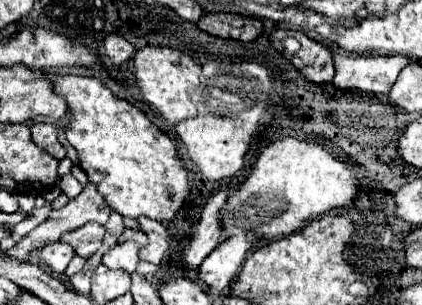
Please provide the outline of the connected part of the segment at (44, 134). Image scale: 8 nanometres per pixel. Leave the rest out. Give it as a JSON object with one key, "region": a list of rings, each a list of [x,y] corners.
{"region":[[[34,122],[34,124],[30,124],[30,132],[32,132],[32,142],[36,146],[40,146],[48,154],[54,154],[56,160],[62,160],[64,158],[66,150],[58,142],[58,128],[56,126]]]}

